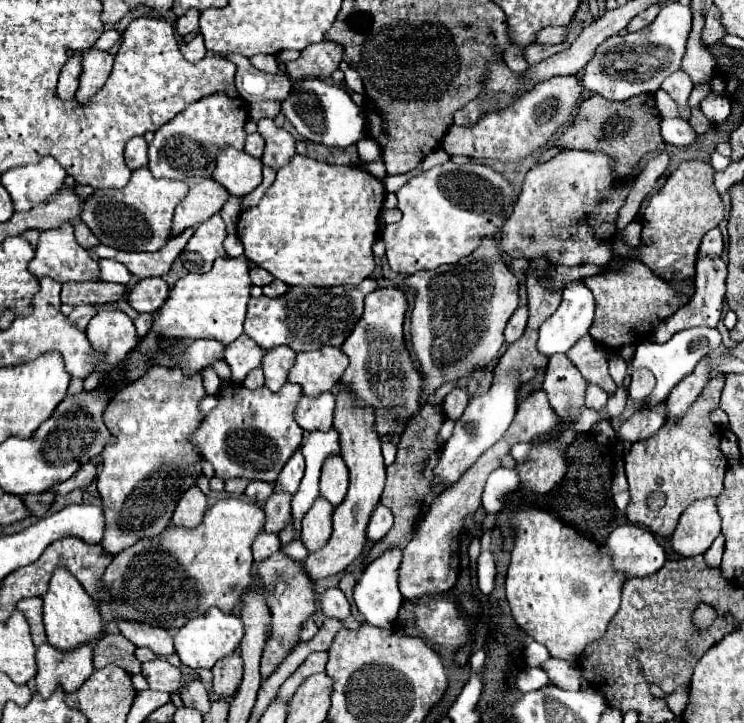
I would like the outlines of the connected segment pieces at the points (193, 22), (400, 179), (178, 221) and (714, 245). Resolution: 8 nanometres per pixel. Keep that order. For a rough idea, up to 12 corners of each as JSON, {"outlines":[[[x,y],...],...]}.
{"outlines":[[[194,9],[178,19],[178,33],[184,35],[198,29],[200,11]],[[422,165],[405,174],[386,176],[387,193],[395,193],[409,179],[422,173]],[[214,179],[190,187],[172,235],[218,213],[230,193]],[[718,227],[702,237],[702,255],[722,255],[722,233]]]}

